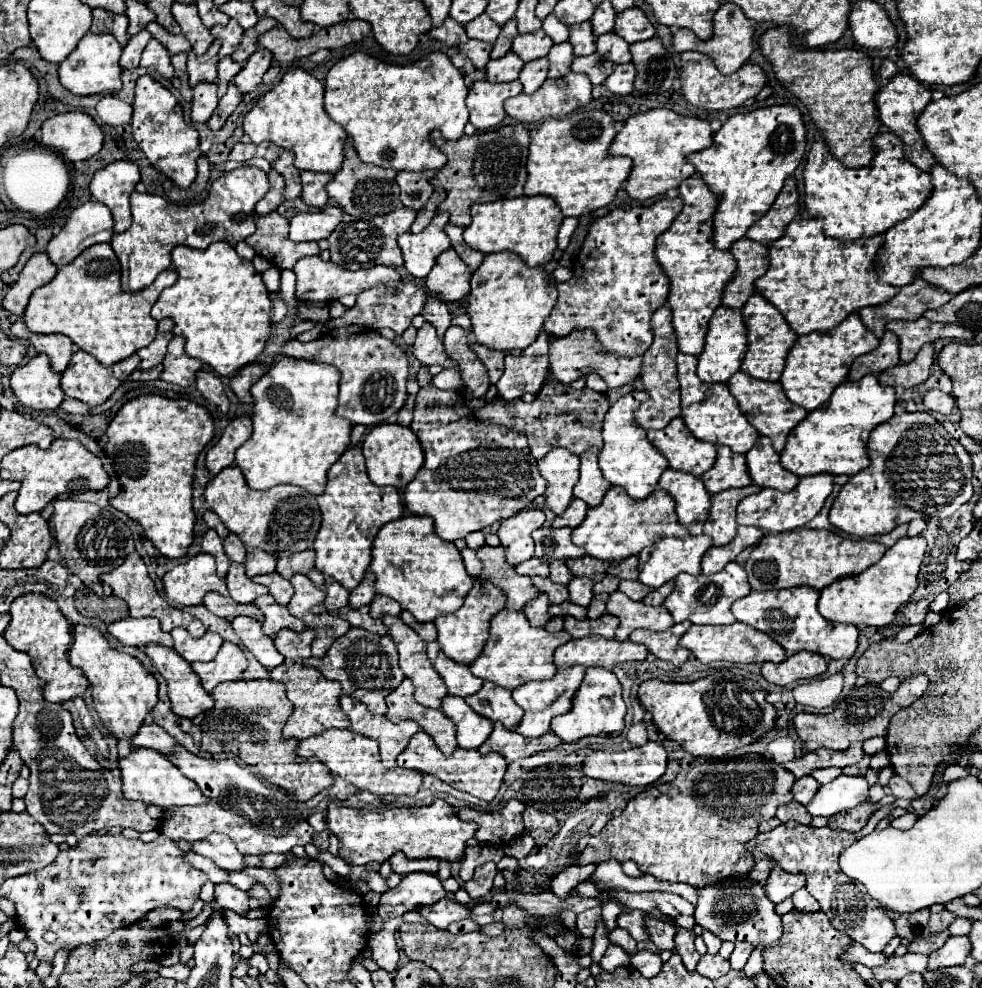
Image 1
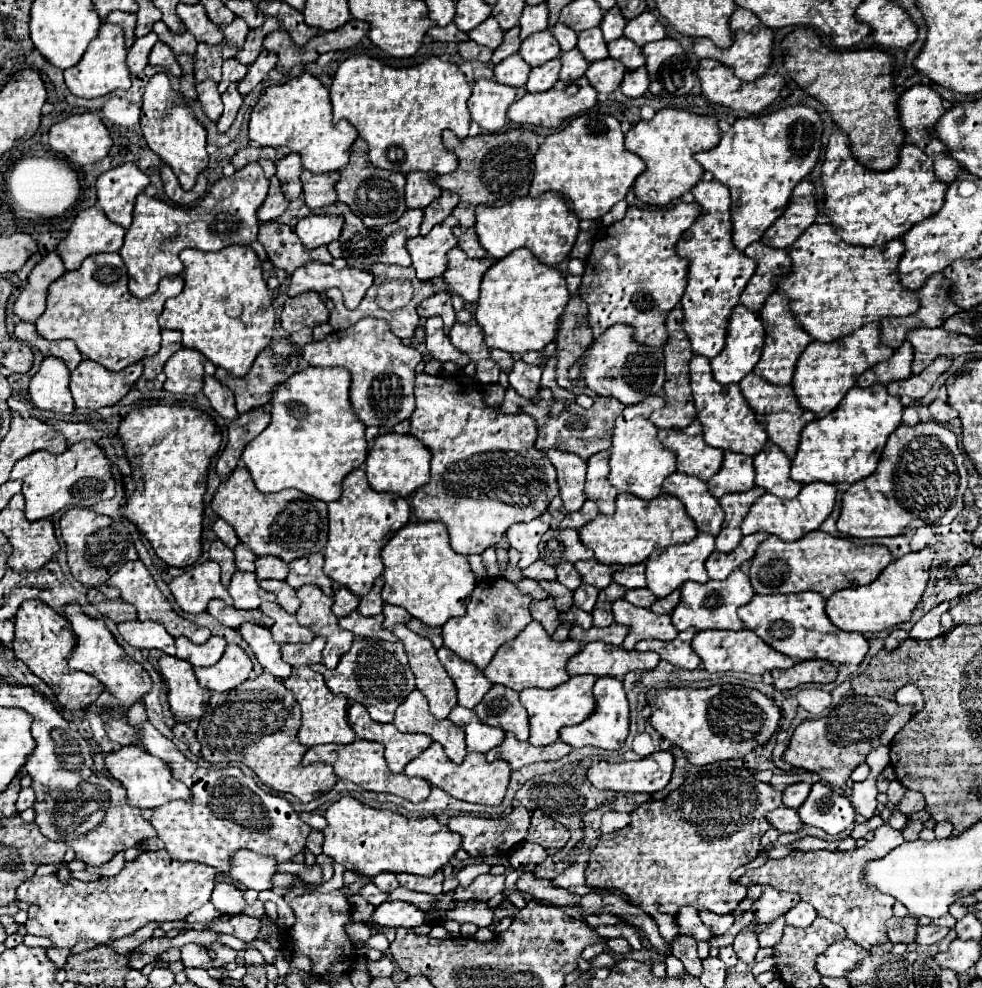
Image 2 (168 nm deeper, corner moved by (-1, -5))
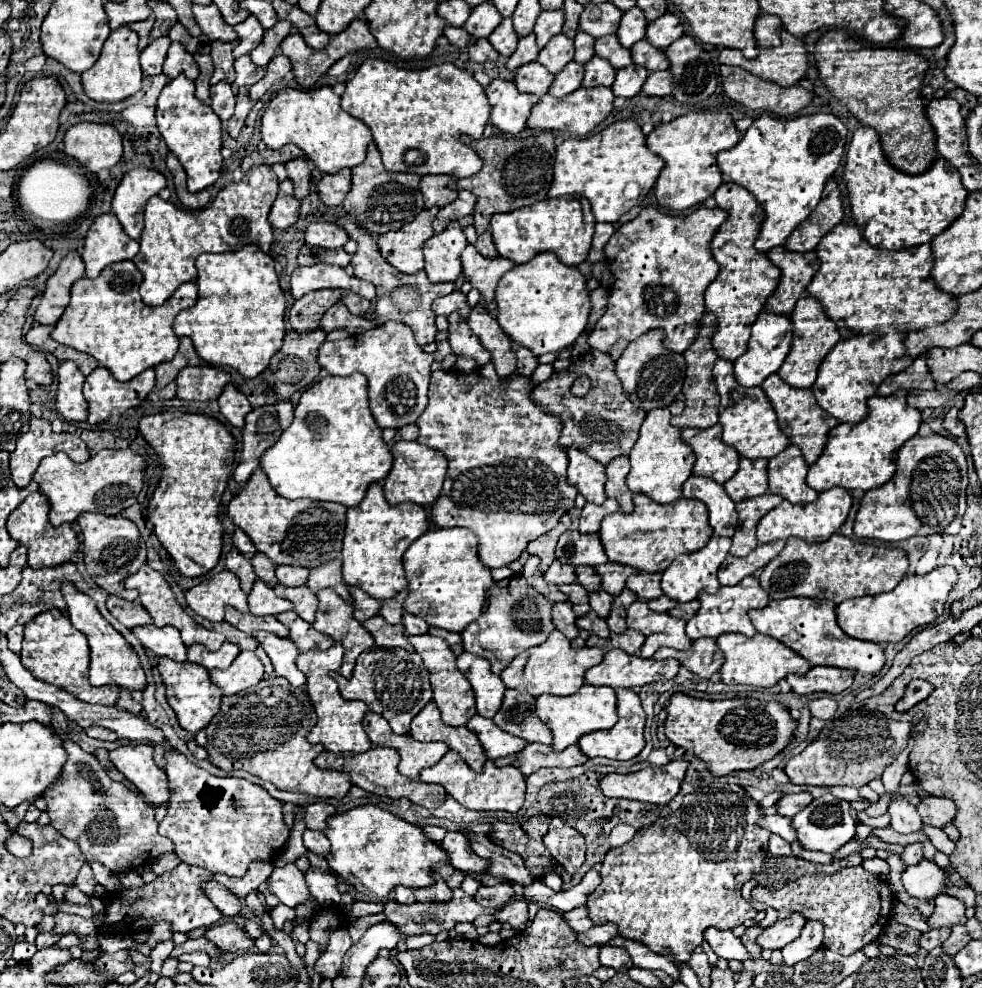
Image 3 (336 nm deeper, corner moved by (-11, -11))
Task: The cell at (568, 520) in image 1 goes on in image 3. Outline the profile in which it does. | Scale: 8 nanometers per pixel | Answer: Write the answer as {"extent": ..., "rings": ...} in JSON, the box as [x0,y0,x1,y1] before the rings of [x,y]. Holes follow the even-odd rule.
{"extent":[579,499,619,533],"rings":[[[607,499],[603,505],[587,503],[583,507],[583,513],[581,513],[581,519],[579,519],[579,531],[581,533],[597,533],[603,517],[607,517],[615,511],[619,511],[619,503],[615,499]]]}

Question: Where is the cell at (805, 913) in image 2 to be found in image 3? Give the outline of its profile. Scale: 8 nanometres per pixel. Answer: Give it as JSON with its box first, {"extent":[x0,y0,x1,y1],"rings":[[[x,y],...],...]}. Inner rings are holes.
{"extent":[783,921,823,967],"rings":[[[807,921],[799,939],[795,939],[787,947],[783,947],[785,965],[793,967],[795,963],[799,963],[803,959],[809,959],[821,947],[823,947],[823,927],[821,927],[821,923]]]}

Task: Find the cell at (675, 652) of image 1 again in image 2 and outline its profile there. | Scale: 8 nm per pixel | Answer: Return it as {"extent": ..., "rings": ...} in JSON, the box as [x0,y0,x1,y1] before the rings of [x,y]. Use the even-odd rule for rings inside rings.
{"extent":[635,627,701,669],"rings":[[[689,627],[685,631],[681,631],[673,641],[659,641],[659,639],[647,639],[647,641],[639,641],[635,645],[635,651],[655,651],[659,653],[661,659],[669,661],[675,667],[681,669],[697,669],[701,659],[699,655],[691,649],[691,639],[697,633],[695,627]]]}

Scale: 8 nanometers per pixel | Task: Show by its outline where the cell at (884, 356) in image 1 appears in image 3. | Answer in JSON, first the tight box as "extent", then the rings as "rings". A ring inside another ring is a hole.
{"extent":[879,357,937,395],"rings":[[[917,357],[913,361],[911,367],[907,367],[905,371],[887,377],[881,385],[879,385],[879,395],[891,395],[899,389],[935,389],[937,383],[929,373],[927,367],[927,359]]]}

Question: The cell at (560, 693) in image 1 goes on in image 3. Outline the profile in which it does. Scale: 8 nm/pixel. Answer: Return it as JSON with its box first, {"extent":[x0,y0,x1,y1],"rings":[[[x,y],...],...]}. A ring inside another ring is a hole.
{"extent":[537,685,617,751],"rings":[[[583,685],[577,693],[567,697],[541,695],[537,697],[537,717],[553,731],[553,749],[563,751],[569,745],[575,745],[581,735],[611,729],[617,723],[617,697],[611,687],[593,687]]]}

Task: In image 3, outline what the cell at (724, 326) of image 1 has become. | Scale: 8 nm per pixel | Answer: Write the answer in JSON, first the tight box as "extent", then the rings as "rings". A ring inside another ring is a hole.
{"extent":[735,311,793,387],"rings":[[[761,311],[753,331],[751,331],[751,339],[749,339],[749,347],[745,351],[745,355],[741,355],[735,361],[735,377],[743,387],[757,387],[761,385],[769,375],[777,373],[779,367],[783,365],[789,349],[791,349],[791,341],[793,341],[793,325],[791,319],[785,315],[777,315],[771,311]]]}

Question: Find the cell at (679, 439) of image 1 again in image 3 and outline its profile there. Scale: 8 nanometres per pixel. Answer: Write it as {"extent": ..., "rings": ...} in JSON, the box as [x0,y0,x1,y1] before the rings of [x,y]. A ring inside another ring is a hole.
{"extent":[683,423,739,483],"rings":[[[719,423],[709,429],[683,429],[683,441],[693,449],[695,457],[697,457],[693,475],[711,477],[717,483],[725,483],[735,475],[735,471],[739,469],[739,453],[733,447],[725,445],[721,435],[723,435],[723,427],[719,427]]]}

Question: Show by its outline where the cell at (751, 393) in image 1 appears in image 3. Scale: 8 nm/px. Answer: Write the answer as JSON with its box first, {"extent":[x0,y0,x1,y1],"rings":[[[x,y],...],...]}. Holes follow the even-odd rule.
{"extent":[763,373,839,463],"rings":[[[777,373],[767,377],[763,381],[763,391],[767,393],[767,397],[771,399],[771,405],[777,413],[777,419],[779,419],[779,427],[781,431],[789,437],[791,443],[795,443],[801,451],[803,451],[803,457],[807,459],[807,463],[815,463],[819,459],[819,455],[823,453],[825,449],[825,443],[827,443],[827,435],[829,431],[839,425],[839,421],[835,417],[829,417],[815,401],[815,395],[811,389],[795,389],[791,385],[787,385]]]}

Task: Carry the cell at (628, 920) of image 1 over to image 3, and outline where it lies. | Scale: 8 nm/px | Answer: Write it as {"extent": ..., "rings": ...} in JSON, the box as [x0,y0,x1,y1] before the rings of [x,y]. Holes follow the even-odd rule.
{"extent":[577,923,617,945],"rings":[[[613,923],[607,925],[595,925],[585,933],[577,933],[579,943],[587,943],[587,945],[605,945],[609,939],[617,937],[617,927]]]}

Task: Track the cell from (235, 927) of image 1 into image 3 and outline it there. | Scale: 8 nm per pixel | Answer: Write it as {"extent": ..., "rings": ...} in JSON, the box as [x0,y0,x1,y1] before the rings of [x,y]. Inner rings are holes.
{"extent":[205,923,253,953],"rings":[[[221,923],[213,925],[205,931],[205,937],[215,943],[223,953],[237,953],[253,949],[253,939],[235,923]]]}

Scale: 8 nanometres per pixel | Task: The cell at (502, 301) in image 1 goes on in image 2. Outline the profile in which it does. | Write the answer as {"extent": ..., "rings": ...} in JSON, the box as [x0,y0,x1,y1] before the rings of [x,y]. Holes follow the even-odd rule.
{"extent":[475,249,569,353],"rings":[[[517,249],[495,261],[483,281],[475,309],[475,321],[483,329],[483,341],[489,349],[509,353],[541,351],[555,339],[557,319],[569,301],[569,291],[563,275],[555,267],[539,263],[529,249]]]}

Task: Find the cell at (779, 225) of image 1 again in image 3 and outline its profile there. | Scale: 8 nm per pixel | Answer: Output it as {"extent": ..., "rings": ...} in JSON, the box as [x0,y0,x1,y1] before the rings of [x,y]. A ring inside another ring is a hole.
{"extent":[787,179,843,253],"rings":[[[831,179],[825,187],[823,199],[819,201],[819,207],[791,233],[787,239],[787,249],[797,253],[813,251],[819,241],[843,221],[843,203],[841,203],[841,189],[835,179]]]}

